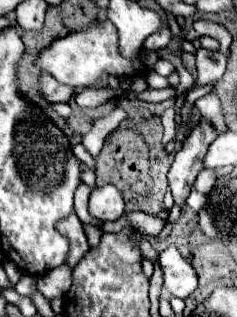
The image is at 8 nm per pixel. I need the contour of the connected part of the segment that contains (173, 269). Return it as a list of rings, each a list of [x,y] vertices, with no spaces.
[[[170,245],[164,253],[160,253],[160,263],[164,271],[164,289],[178,297],[186,299],[196,291],[198,277],[194,267],[178,253],[174,245]]]

